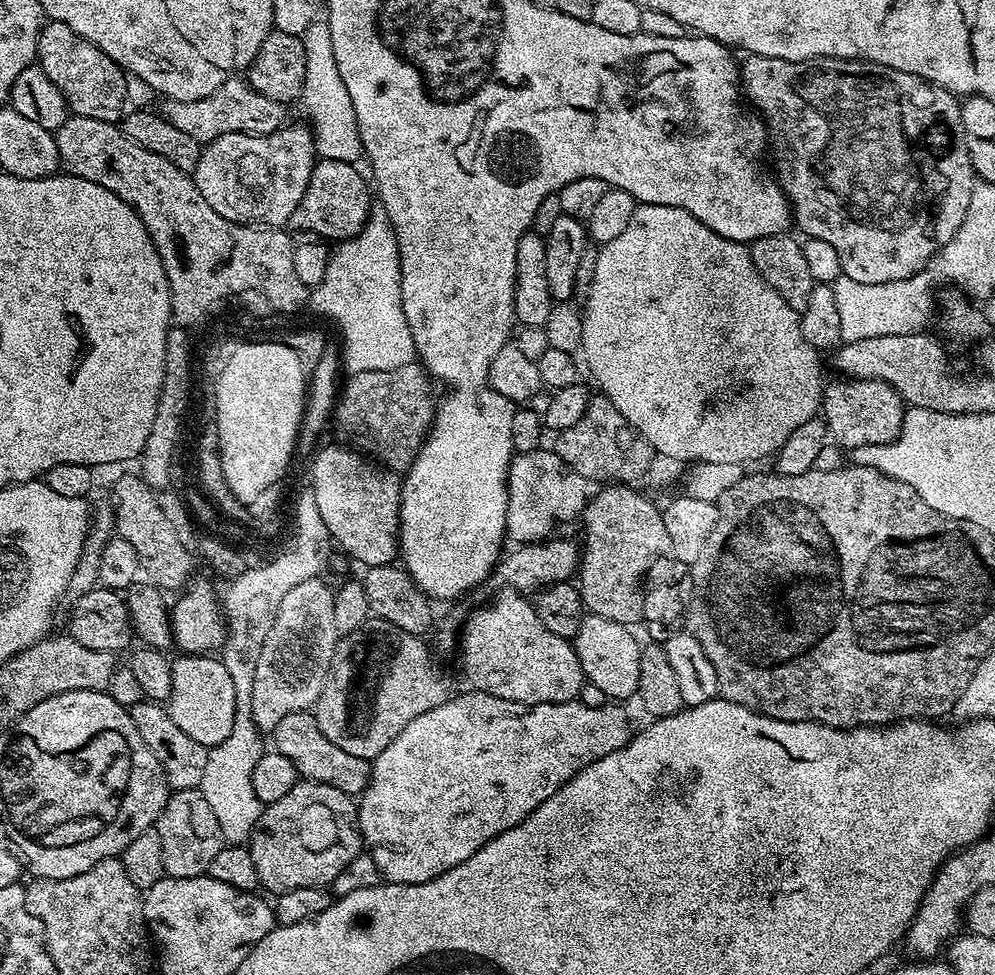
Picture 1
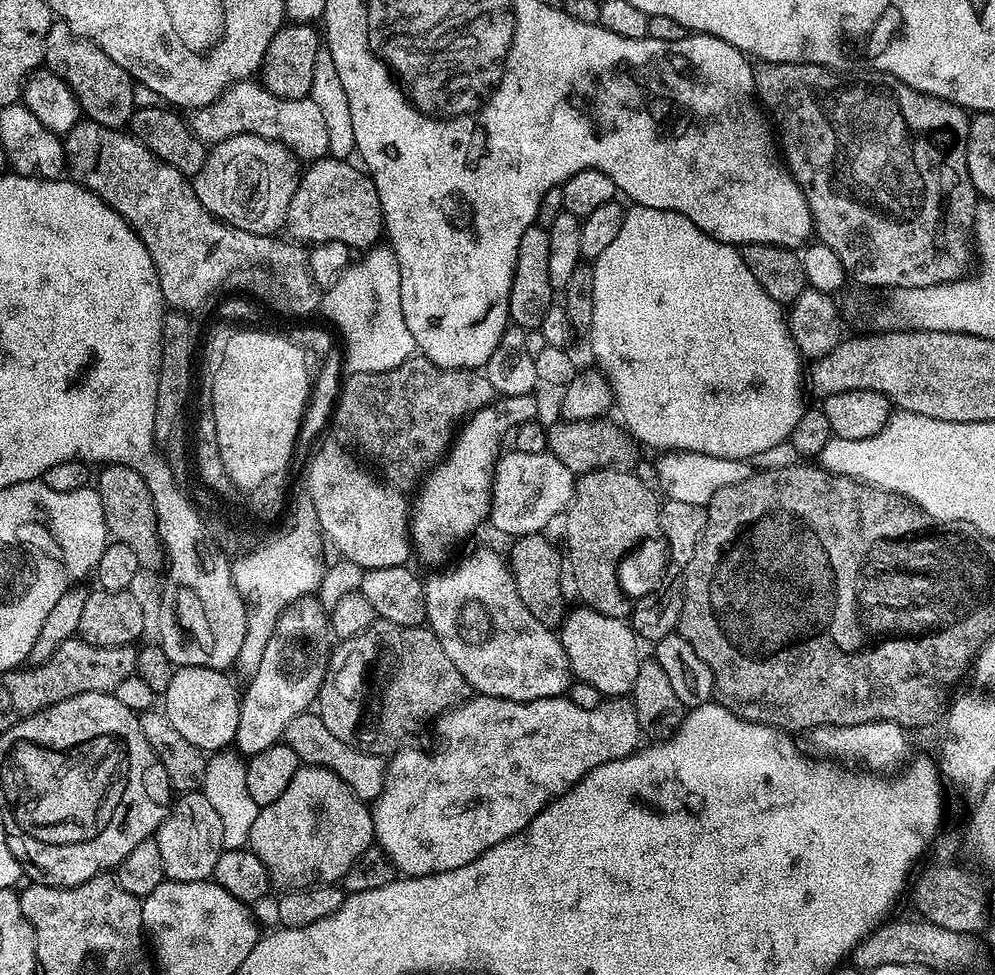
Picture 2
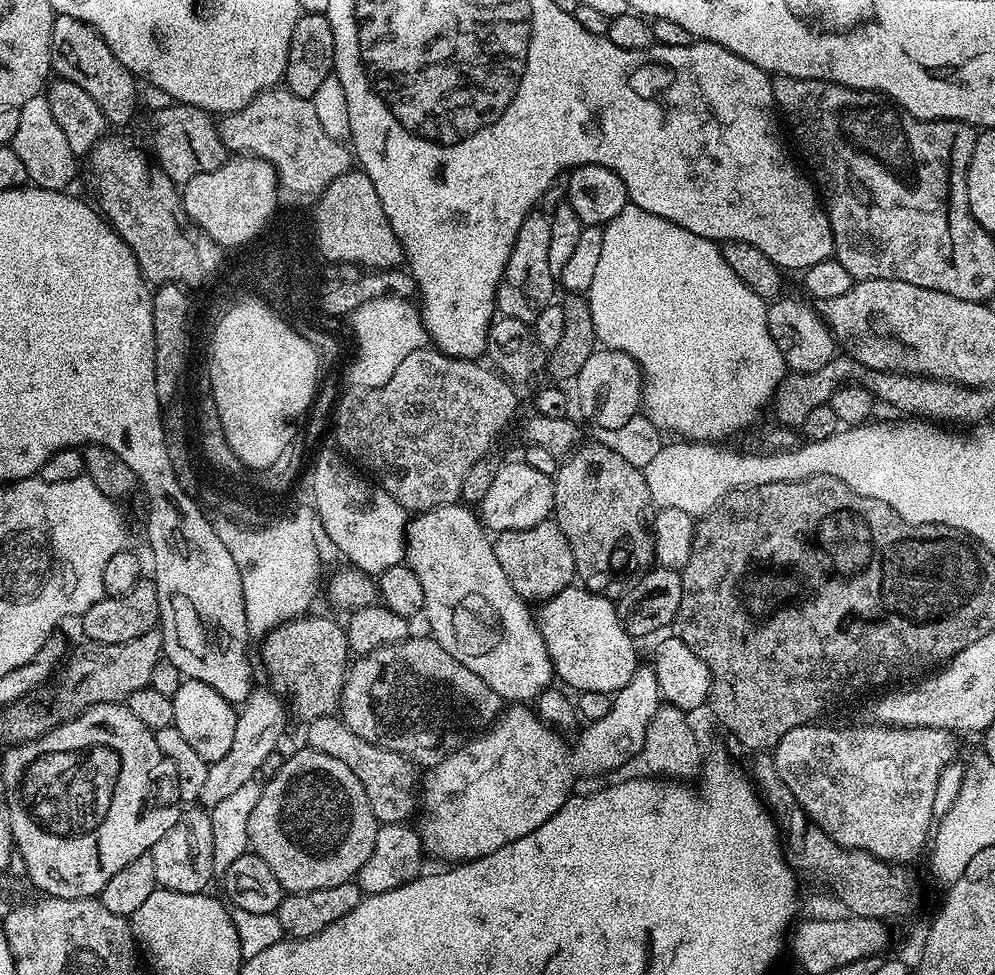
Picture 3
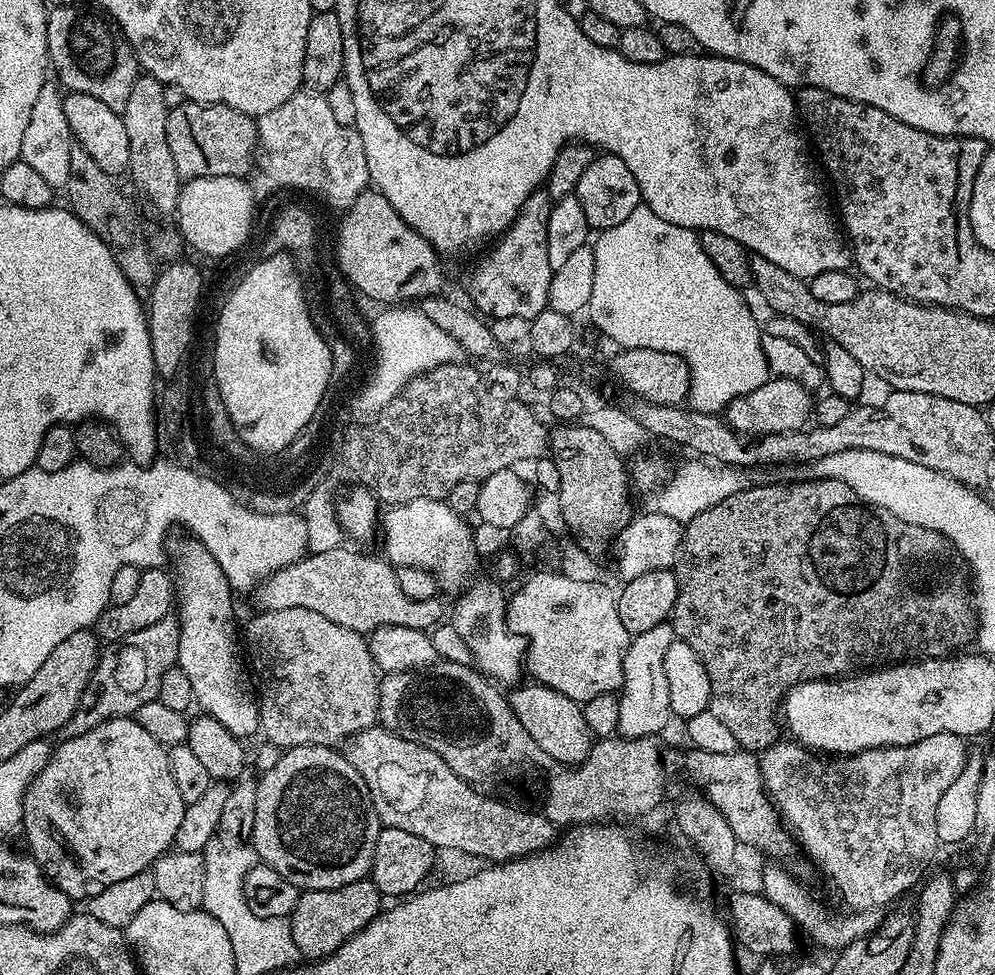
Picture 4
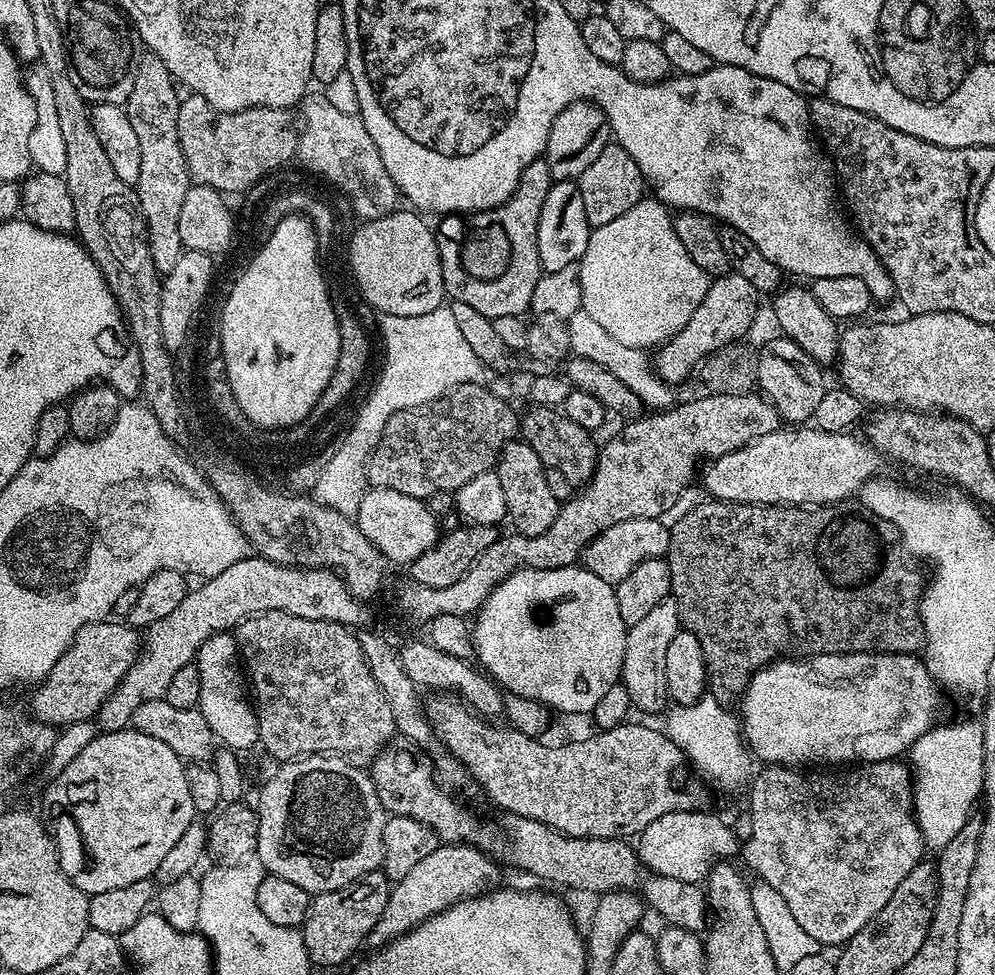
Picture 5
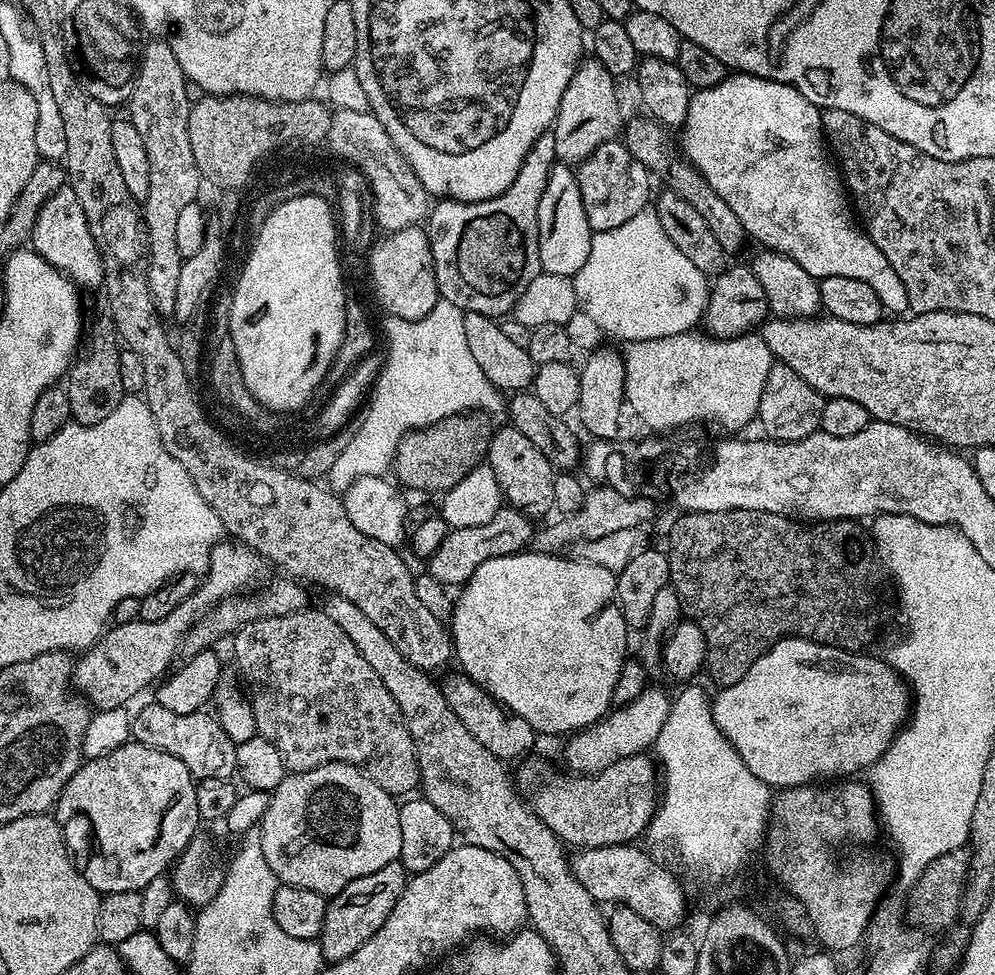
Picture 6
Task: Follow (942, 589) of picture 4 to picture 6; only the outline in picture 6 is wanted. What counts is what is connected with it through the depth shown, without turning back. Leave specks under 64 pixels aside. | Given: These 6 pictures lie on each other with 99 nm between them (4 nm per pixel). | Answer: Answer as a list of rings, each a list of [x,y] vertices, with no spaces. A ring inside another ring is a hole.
[[[722,510],[721,512],[684,512],[674,522],[674,526],[668,531],[666,537],[666,551],[668,554],[668,565],[670,574],[668,575],[670,587],[678,594],[681,613],[687,619],[692,620],[702,630],[706,638],[706,650],[708,659],[706,661],[706,672],[712,675],[712,680],[716,686],[725,688],[750,666],[754,666],[756,659],[768,648],[774,647],[779,640],[785,640],[787,636],[797,636],[803,640],[813,640],[826,646],[836,646],[847,652],[860,652],[876,636],[876,628],[872,625],[872,616],[868,611],[872,608],[872,592],[868,589],[868,575],[872,572],[873,557],[870,555],[870,548],[864,545],[866,532],[859,527],[859,523],[850,520],[837,520],[835,522],[821,523],[813,532],[807,532],[804,528],[799,528],[795,524],[793,517],[779,512],[763,512],[762,510]]]

